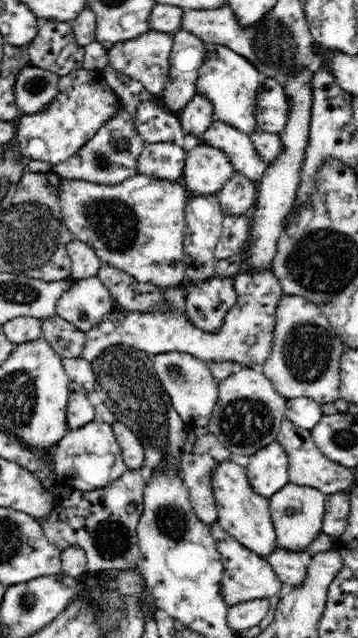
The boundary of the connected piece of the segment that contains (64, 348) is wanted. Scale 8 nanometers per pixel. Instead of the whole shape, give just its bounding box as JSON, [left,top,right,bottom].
[42,313,86,358]

